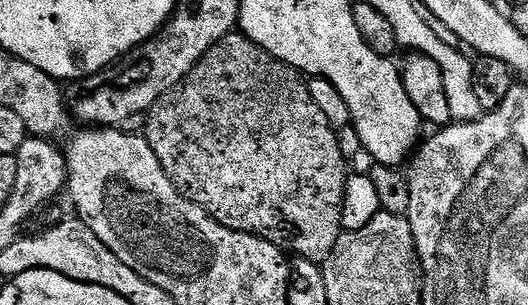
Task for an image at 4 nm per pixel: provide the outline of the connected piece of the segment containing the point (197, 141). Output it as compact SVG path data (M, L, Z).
M233 33L218 41L218 45L208 50L206 57L202 57L198 65L194 65L194 69L173 91L168 91L156 102L151 111L147 112L147 123L143 134L148 140L150 149L154 149L166 177L170 177L177 191L197 203L206 214L214 217L214 221L235 231L260 235L285 252L301 259L308 259L317 265L323 264L332 256L332 251L338 245L344 231L344 198L350 174L349 164L338 145L337 128L332 127L330 121L326 121L326 116L322 114L322 109L314 105L314 97L310 97L307 82L291 67L287 67L285 63L266 53L266 49L262 49L242 33Z

